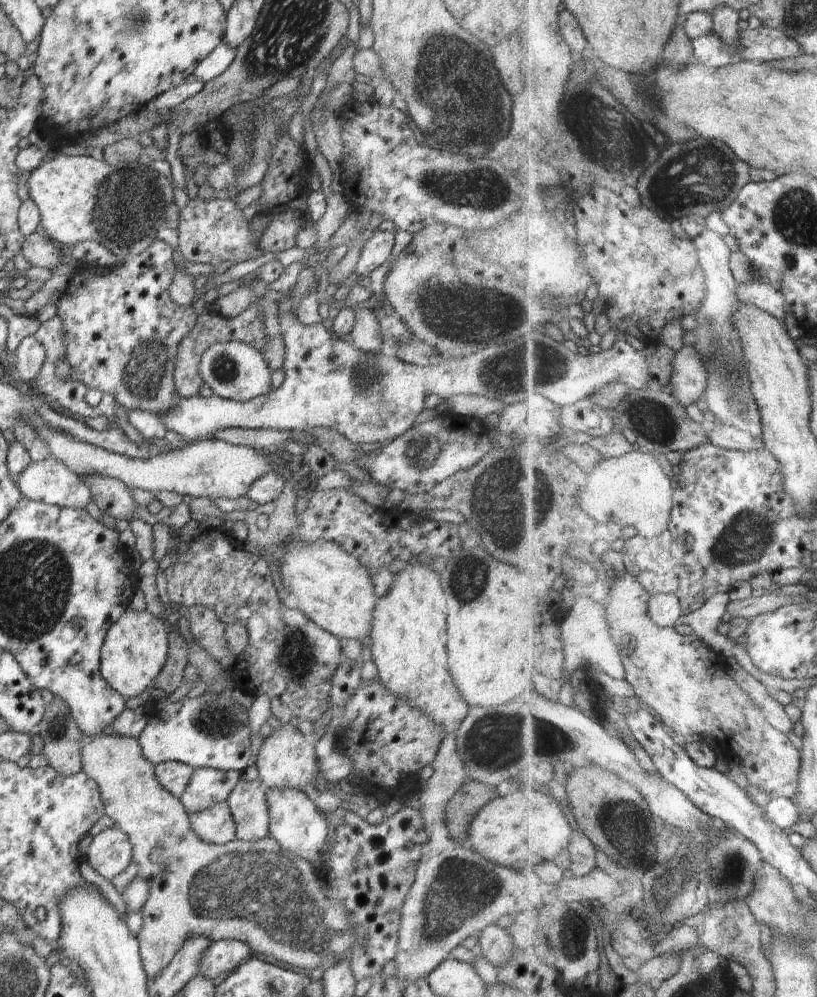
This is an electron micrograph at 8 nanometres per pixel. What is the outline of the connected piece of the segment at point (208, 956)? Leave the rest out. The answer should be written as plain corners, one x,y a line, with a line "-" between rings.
238,940
212,941
212,944
202,952
198,974
214,980
224,972
232,972
246,961
252,952
244,942

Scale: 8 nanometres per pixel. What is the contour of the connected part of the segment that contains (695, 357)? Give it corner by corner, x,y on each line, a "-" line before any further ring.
695,345
684,346
674,361
674,393
688,408
706,394
709,384
708,368

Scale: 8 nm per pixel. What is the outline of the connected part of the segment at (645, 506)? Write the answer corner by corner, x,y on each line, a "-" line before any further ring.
640,450
626,453
622,458
604,460
580,488
578,500
582,510
586,510
598,522
608,524
610,520
616,520
624,526
636,526
644,538
654,540
660,538
670,526
674,508
674,477
664,472
657,457

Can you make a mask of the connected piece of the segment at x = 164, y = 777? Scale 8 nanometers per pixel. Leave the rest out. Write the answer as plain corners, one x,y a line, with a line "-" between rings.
168,761
156,764
154,774
156,774
158,784
164,790
170,792
172,796
180,798
194,774
194,769
183,762

